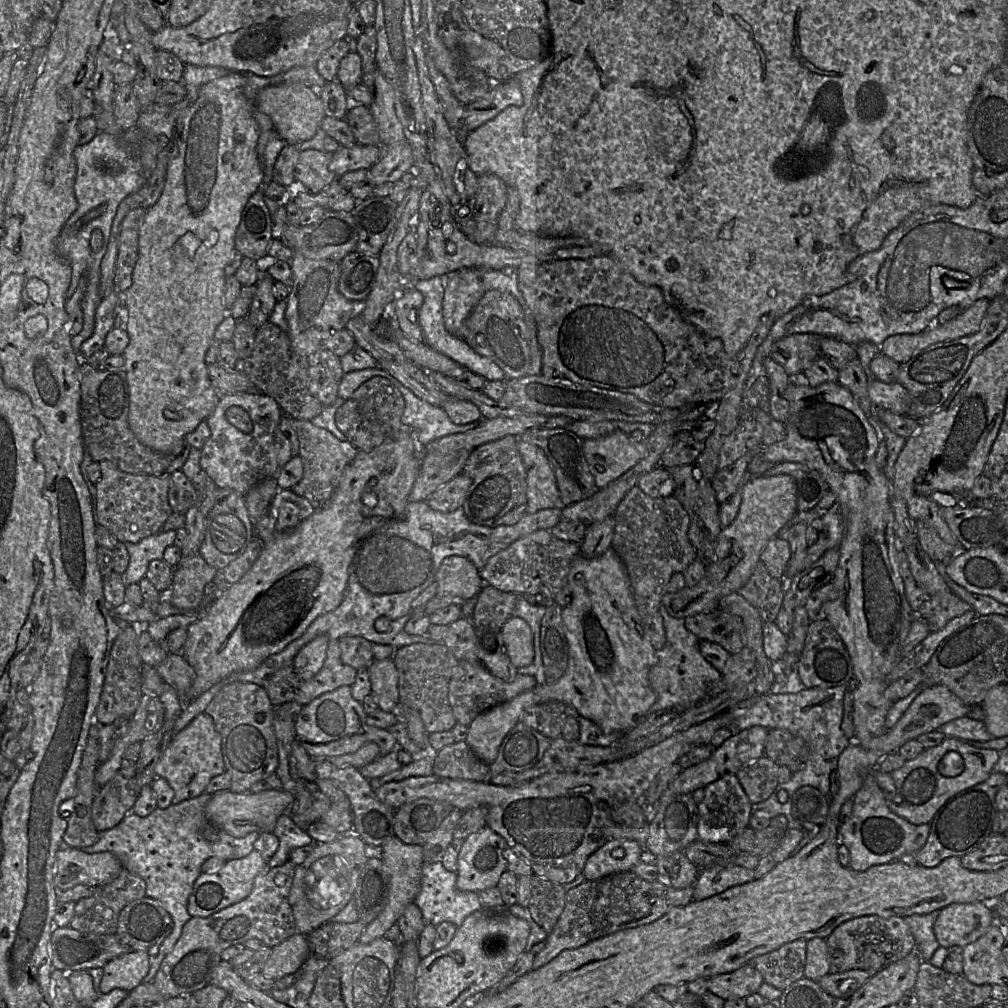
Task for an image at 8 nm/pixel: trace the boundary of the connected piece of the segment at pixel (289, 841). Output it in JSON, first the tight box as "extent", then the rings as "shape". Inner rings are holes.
{"extent":[267,813,314,868],"shape":[[[289,813],[281,815],[272,832],[279,840],[279,847],[272,859],[267,863],[267,867],[275,868],[281,866],[288,860],[291,850],[314,842],[306,830],[297,826]]]}

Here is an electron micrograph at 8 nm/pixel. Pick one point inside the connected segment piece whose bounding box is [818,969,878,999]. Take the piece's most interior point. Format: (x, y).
(840, 985)

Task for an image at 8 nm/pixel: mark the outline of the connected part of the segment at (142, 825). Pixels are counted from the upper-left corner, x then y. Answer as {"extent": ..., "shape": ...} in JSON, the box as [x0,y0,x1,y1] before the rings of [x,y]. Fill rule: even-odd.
{"extent":[81,793,260,983],"shape":[[[202,793],[165,809],[156,808],[146,817],[130,812],[118,825],[99,833],[94,845],[81,849],[88,854],[114,854],[123,868],[145,880],[145,897],[158,901],[172,918],[172,931],[160,945],[158,954],[150,956],[149,972],[143,983],[152,982],[164,957],[173,949],[184,925],[191,918],[187,911],[188,899],[195,881],[202,873],[202,864],[212,857],[225,861],[244,858],[254,850],[254,842],[260,835],[259,832],[251,832],[235,838],[211,824],[204,812],[211,796]]]}

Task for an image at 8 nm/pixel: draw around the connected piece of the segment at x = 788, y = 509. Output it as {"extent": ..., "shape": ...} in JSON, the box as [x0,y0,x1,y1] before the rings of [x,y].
{"extent":[662,474,797,619],"shape":[[[779,474],[748,478],[742,487],[738,514],[718,535],[714,561],[707,563],[705,576],[695,586],[685,586],[673,593],[666,592],[662,597],[662,606],[673,617],[682,619],[718,609],[722,597],[737,592],[748,582],[768,542],[777,537],[796,512],[797,485],[792,476]]]}

